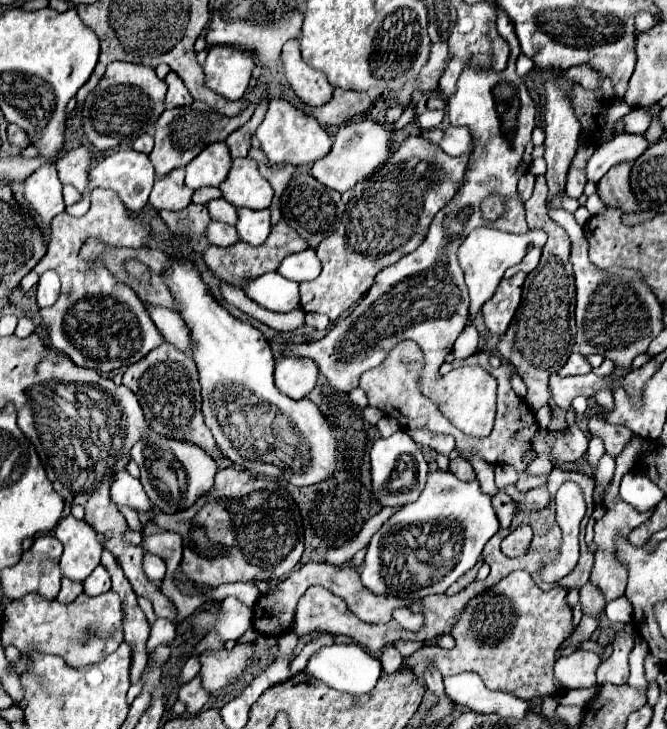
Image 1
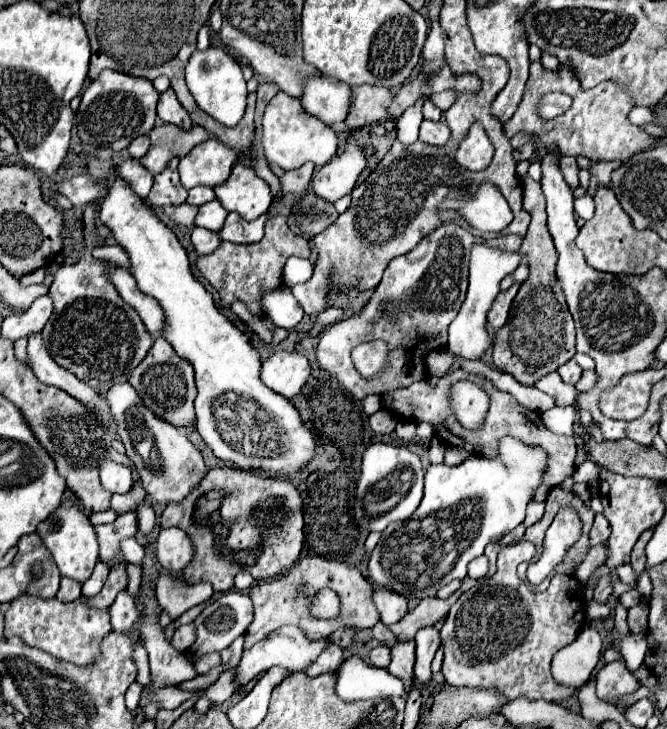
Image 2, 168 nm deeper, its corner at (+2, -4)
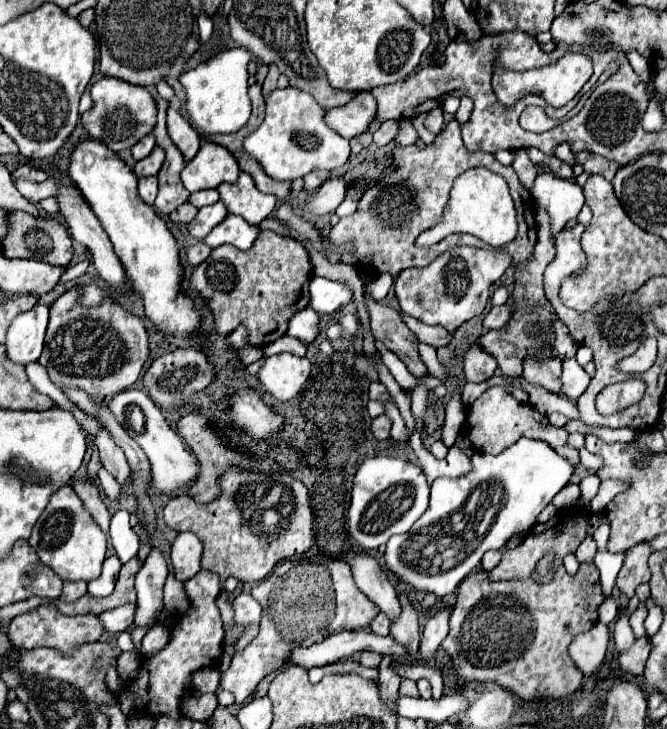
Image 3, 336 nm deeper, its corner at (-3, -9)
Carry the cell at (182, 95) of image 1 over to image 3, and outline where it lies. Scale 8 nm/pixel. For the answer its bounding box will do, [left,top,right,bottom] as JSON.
[168,107,200,161]

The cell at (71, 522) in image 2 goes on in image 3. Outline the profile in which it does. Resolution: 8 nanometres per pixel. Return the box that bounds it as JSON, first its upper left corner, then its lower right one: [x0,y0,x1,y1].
[30,485,108,581]

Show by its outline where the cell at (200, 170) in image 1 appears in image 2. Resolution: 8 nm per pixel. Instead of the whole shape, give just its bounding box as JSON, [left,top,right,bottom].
[179,138,237,190]

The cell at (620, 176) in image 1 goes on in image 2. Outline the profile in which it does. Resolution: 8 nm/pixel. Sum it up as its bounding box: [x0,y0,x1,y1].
[589,158,621,196]

